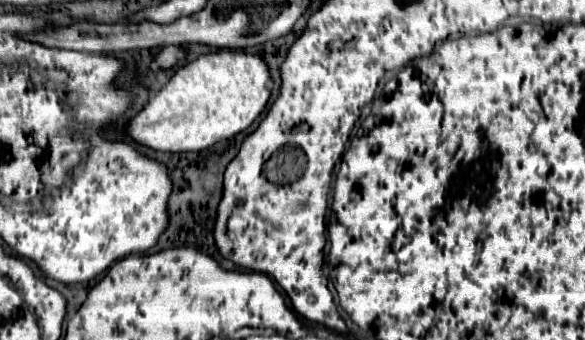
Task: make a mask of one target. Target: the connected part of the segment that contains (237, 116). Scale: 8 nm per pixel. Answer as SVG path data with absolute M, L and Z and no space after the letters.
M242 51L200 55L176 69L156 97L130 121L128 133L134 141L156 151L204 151L252 125L270 97L268 81L268 67L258 55Z

